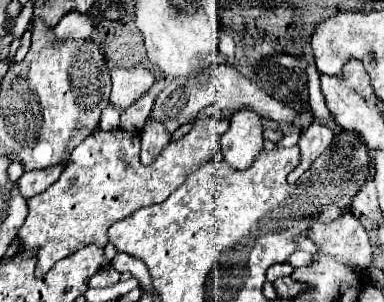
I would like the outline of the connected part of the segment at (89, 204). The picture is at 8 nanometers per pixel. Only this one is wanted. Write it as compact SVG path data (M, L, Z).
M196 118L192 130L180 140L172 140L150 166L140 164L138 132L126 132L122 128L110 132L100 130L78 144L70 154L72 164L64 168L60 178L48 190L28 200L28 218L16 234L20 250L36 254L36 276L44 276L54 262L88 244L104 248L108 244L106 230L114 222L132 216L142 206L164 202L188 174L208 160L222 156L220 140L228 126L228 118Z

